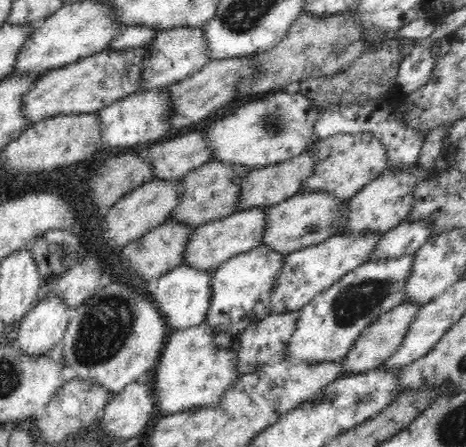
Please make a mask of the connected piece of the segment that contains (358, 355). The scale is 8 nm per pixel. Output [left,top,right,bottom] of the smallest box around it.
[343,302,421,376]

